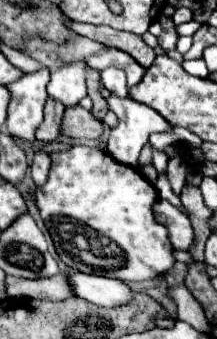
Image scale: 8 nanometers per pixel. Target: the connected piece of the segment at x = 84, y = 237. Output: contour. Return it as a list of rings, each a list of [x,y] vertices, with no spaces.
[[[74,145],[68,151],[50,153],[52,169],[46,185],[36,189],[40,215],[54,239],[60,259],[74,271],[88,275],[104,275],[120,281],[148,281],[170,271],[176,263],[174,249],[168,239],[168,229],[154,219],[152,205],[158,201],[158,191],[134,167],[116,163],[108,153]]]

